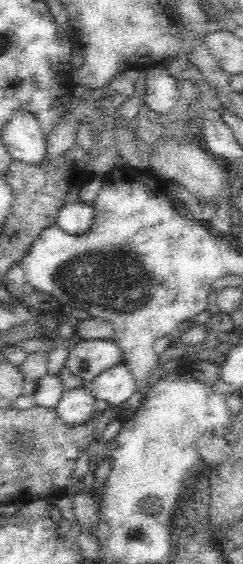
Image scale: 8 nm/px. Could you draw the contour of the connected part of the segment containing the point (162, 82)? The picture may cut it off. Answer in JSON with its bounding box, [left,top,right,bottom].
[145,65,181,115]

